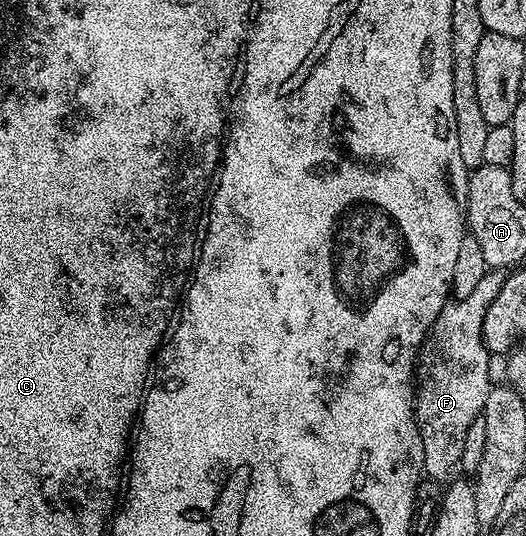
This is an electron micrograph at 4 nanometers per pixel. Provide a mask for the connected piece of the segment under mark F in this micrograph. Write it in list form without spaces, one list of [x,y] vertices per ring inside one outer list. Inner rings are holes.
[[[489,270],[485,274],[485,278],[481,278],[481,282],[477,282],[477,287],[471,291],[465,298],[460,300],[452,299],[444,308],[441,310],[441,314],[437,314],[437,318],[433,322],[433,326],[427,332],[426,338],[423,339],[423,344],[419,348],[419,358],[417,361],[417,371],[415,373],[414,381],[417,385],[415,390],[415,421],[419,424],[419,433],[421,434],[421,446],[423,447],[423,471],[426,479],[431,479],[431,482],[443,482],[448,479],[447,476],[451,471],[460,467],[459,459],[461,458],[461,448],[464,445],[465,434],[469,431],[469,426],[472,425],[473,420],[478,415],[483,414],[483,407],[485,402],[489,398],[491,389],[493,387],[492,382],[489,378],[489,360],[492,353],[488,352],[485,342],[483,341],[483,323],[485,322],[485,312],[489,310],[489,304],[497,298],[497,292],[501,290],[503,285],[504,273],[499,270]]]

